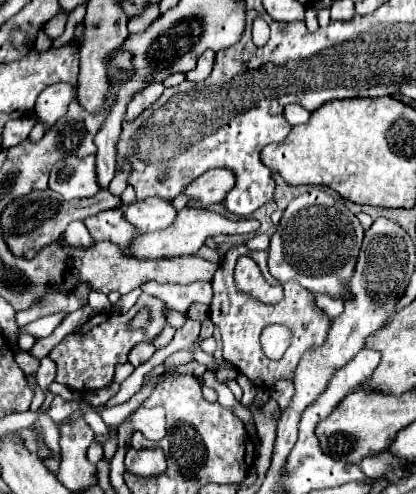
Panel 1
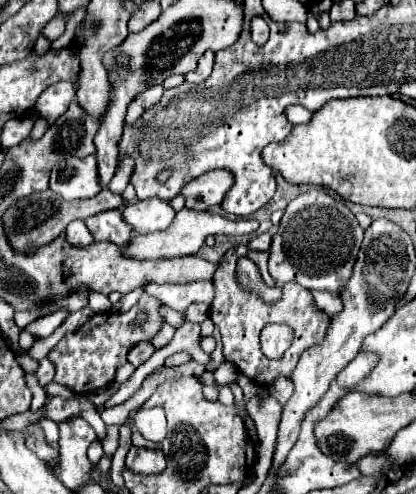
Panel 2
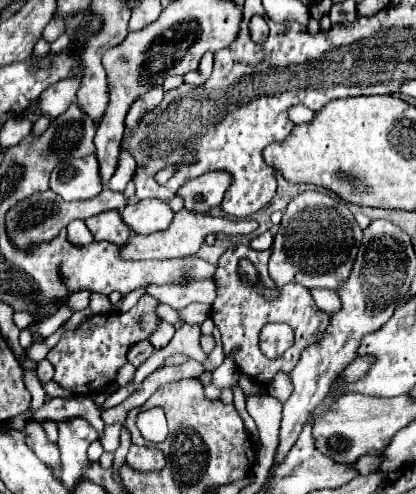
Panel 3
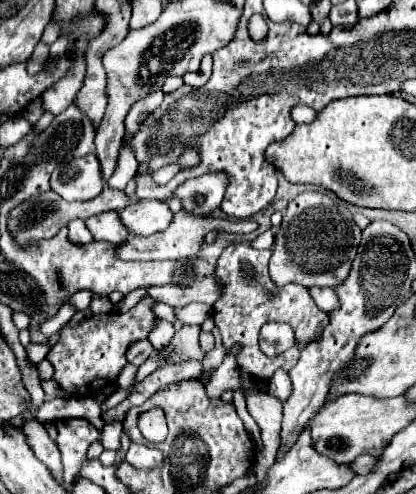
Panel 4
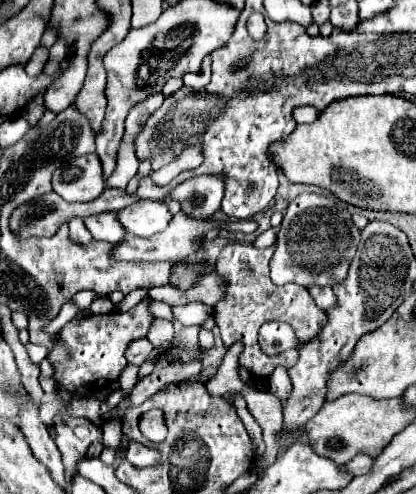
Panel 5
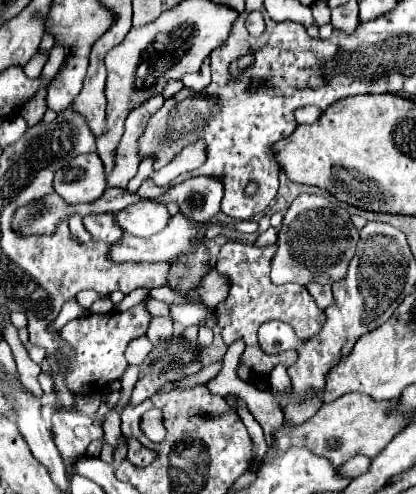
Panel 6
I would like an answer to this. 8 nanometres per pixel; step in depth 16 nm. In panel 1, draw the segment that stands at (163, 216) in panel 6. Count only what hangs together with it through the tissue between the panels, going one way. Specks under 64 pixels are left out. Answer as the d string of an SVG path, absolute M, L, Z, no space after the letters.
M154 196L154 198L146 198L130 204L124 210L124 216L140 234L146 234L146 232L168 228L176 220L176 212L178 210L174 208L172 200Z

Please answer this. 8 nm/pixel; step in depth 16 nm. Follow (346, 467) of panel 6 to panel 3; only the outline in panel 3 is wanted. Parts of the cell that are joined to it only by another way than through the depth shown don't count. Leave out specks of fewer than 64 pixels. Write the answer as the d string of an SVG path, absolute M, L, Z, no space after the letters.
M360 456L358 462L354 464L358 472L376 472L376 468L380 468L380 456Z

